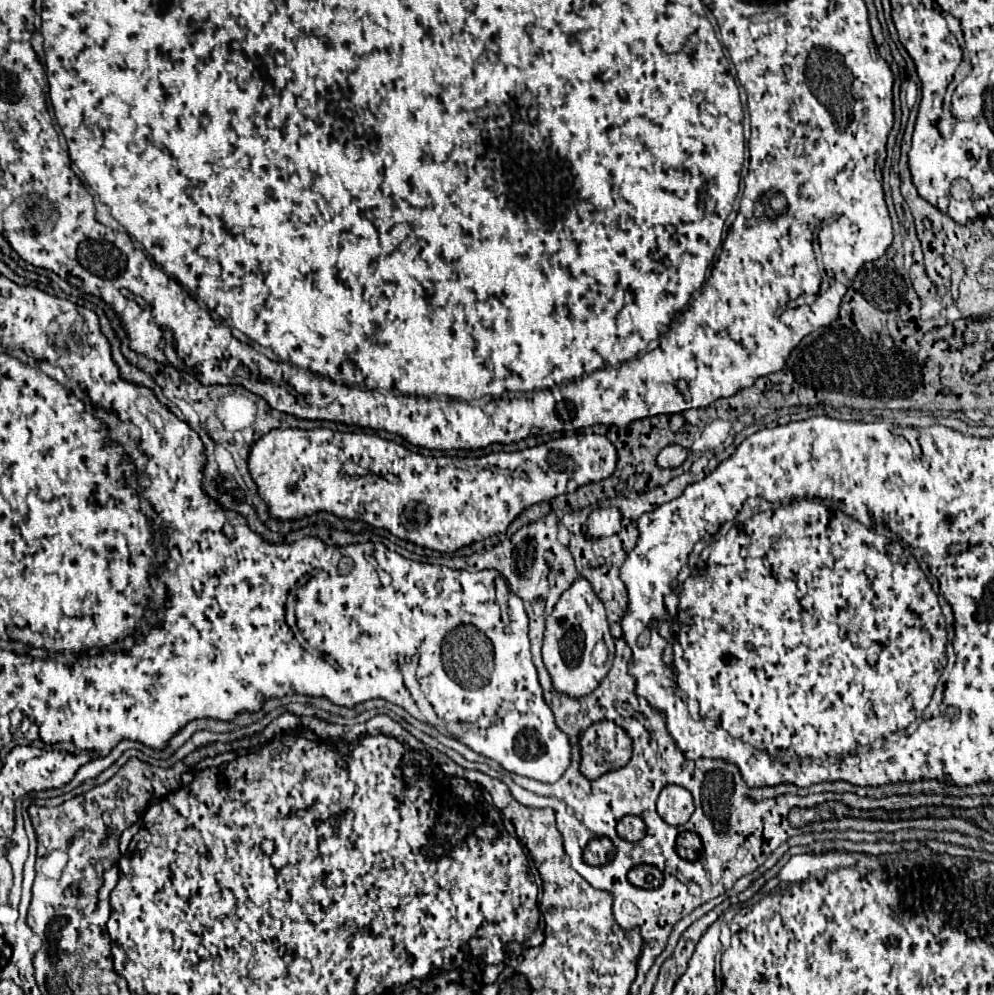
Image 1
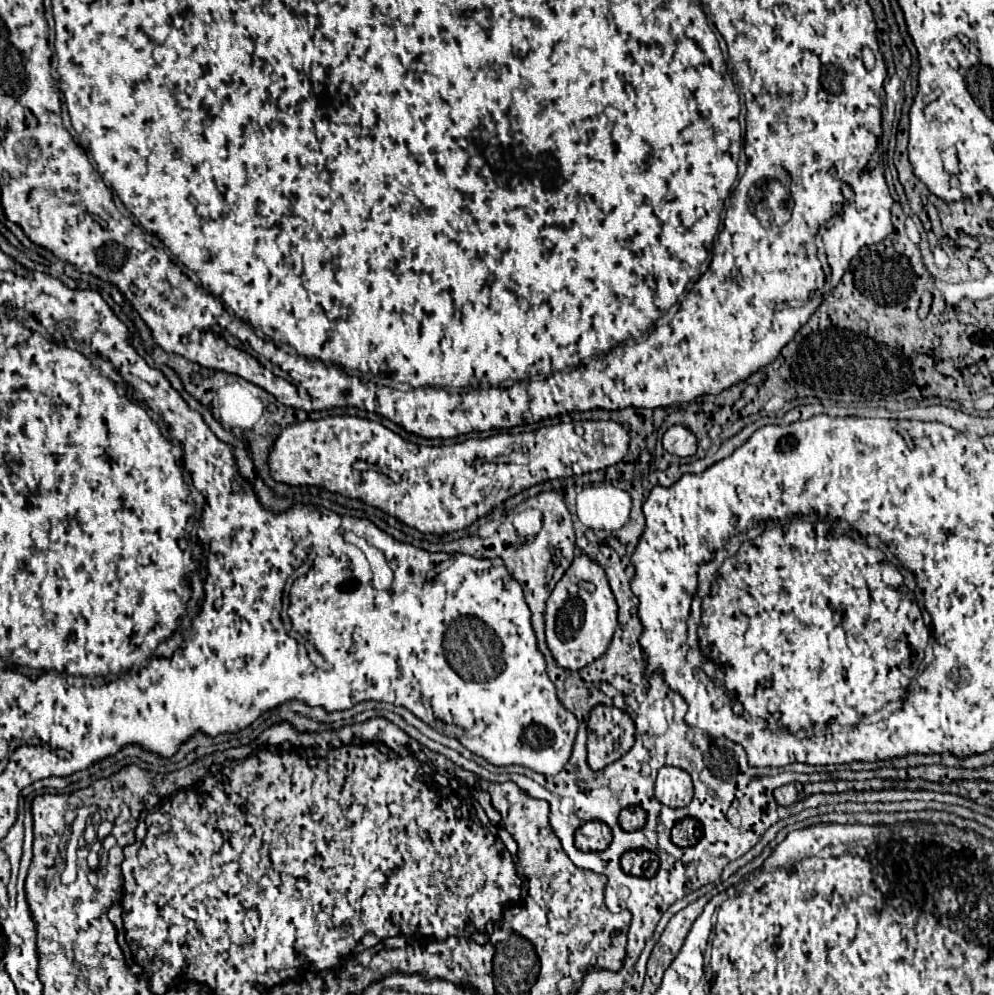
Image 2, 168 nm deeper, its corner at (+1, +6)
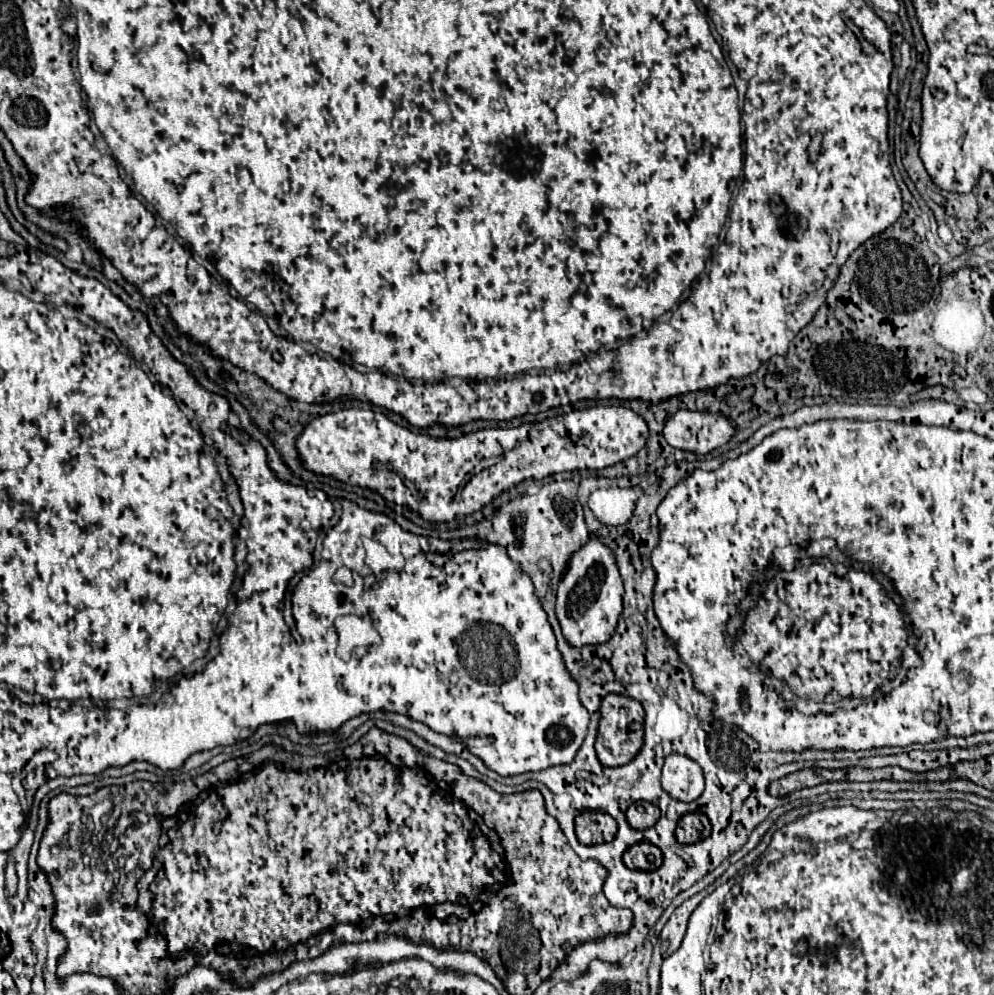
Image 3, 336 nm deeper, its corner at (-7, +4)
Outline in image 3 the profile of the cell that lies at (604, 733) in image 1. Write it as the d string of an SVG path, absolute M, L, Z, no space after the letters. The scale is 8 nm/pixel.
M607 694L603 698L599 734L595 742L595 750L603 766L623 766L637 756L637 752L643 746L643 718L645 718L643 706L637 700L621 694Z

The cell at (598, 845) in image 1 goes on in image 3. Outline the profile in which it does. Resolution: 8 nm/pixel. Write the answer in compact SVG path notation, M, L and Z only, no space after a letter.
M583 810L575 818L575 834L581 844L611 842L617 834L617 822L605 812Z

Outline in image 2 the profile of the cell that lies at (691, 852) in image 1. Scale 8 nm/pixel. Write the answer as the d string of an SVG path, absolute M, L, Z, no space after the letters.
M683 818L679 820L673 830L671 830L671 840L673 844L681 846L681 848L687 848L687 846L693 846L697 844L697 828L699 828L699 822L695 818Z

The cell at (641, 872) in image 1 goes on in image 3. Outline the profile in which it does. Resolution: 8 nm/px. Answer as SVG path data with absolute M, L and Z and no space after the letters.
M637 842L625 850L623 864L633 870L653 872L661 866L661 850L649 842Z

